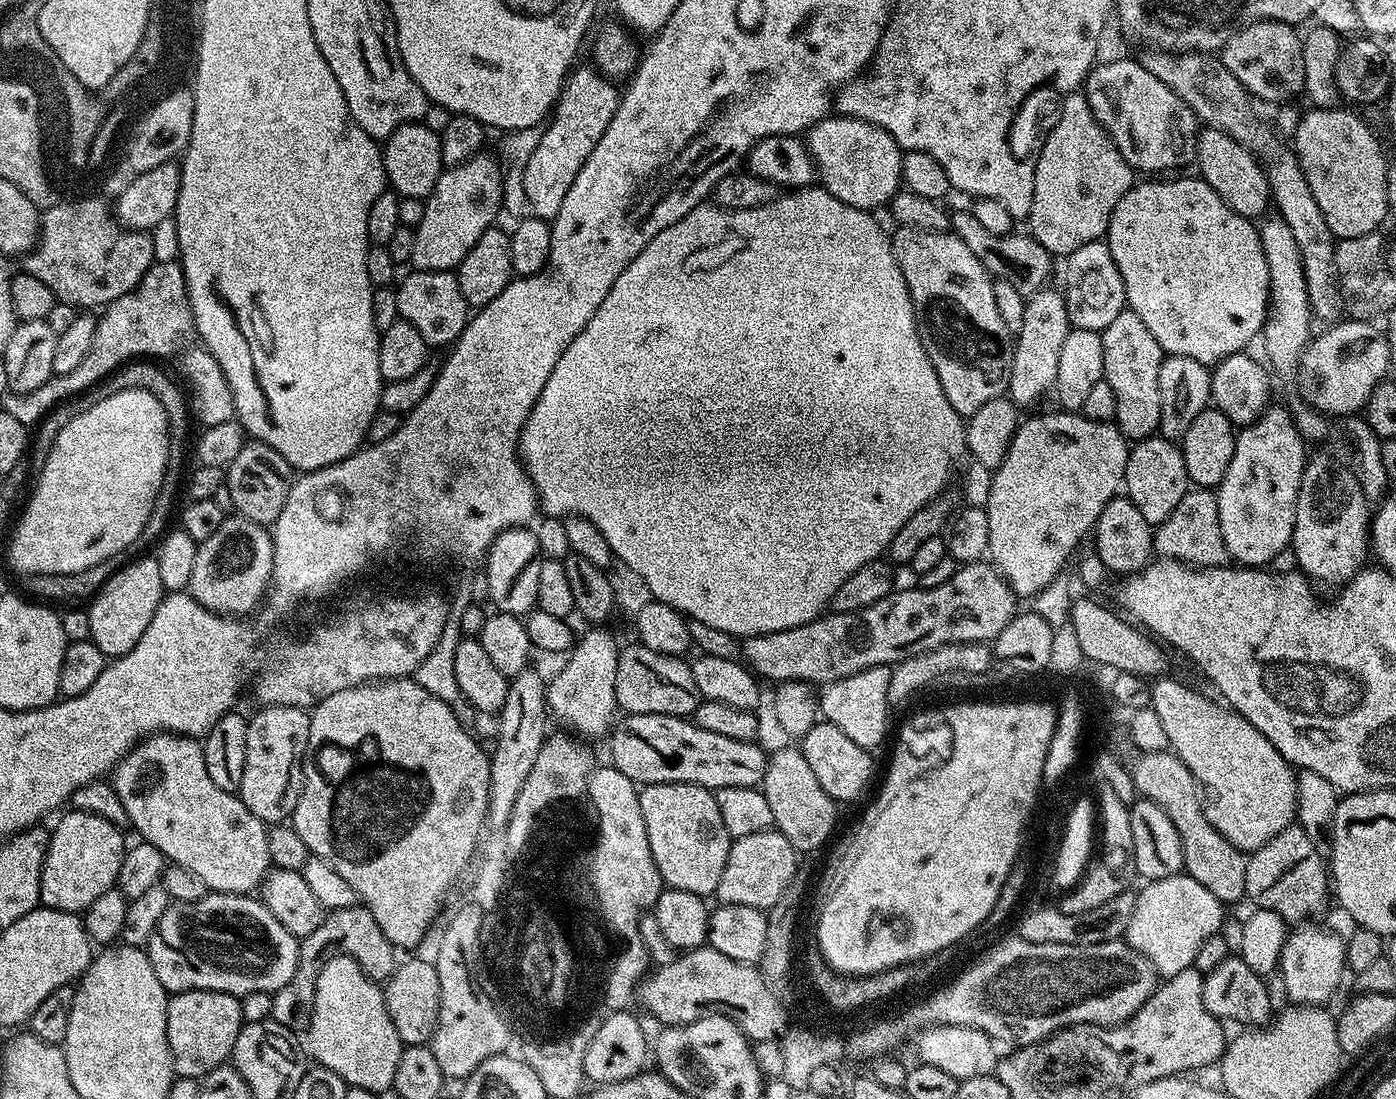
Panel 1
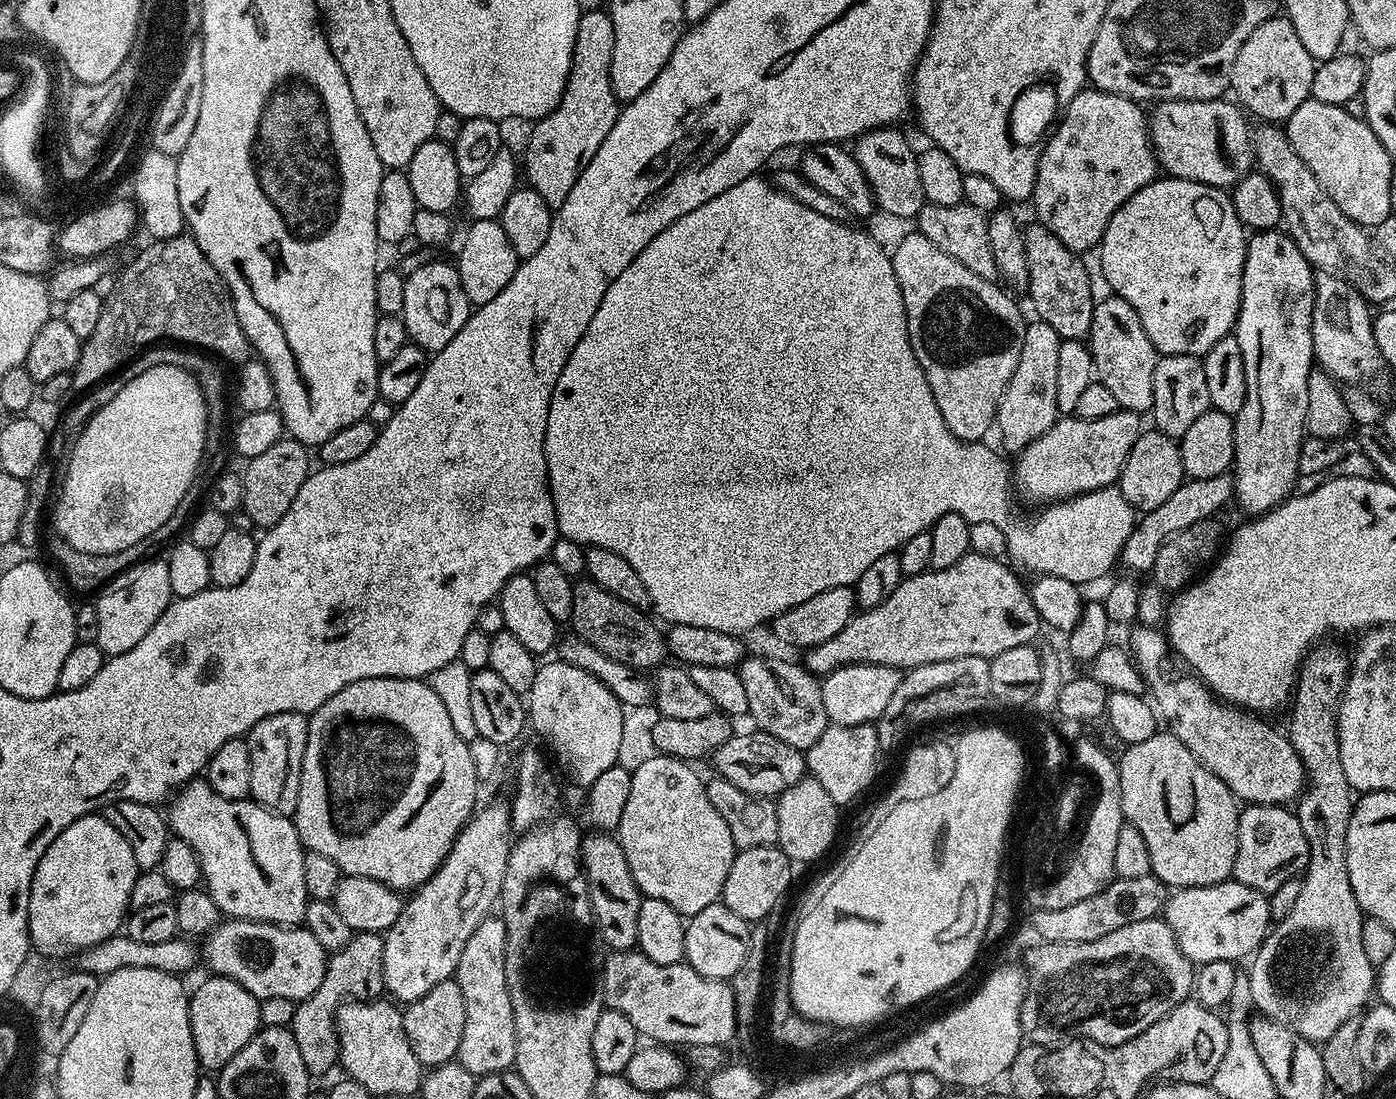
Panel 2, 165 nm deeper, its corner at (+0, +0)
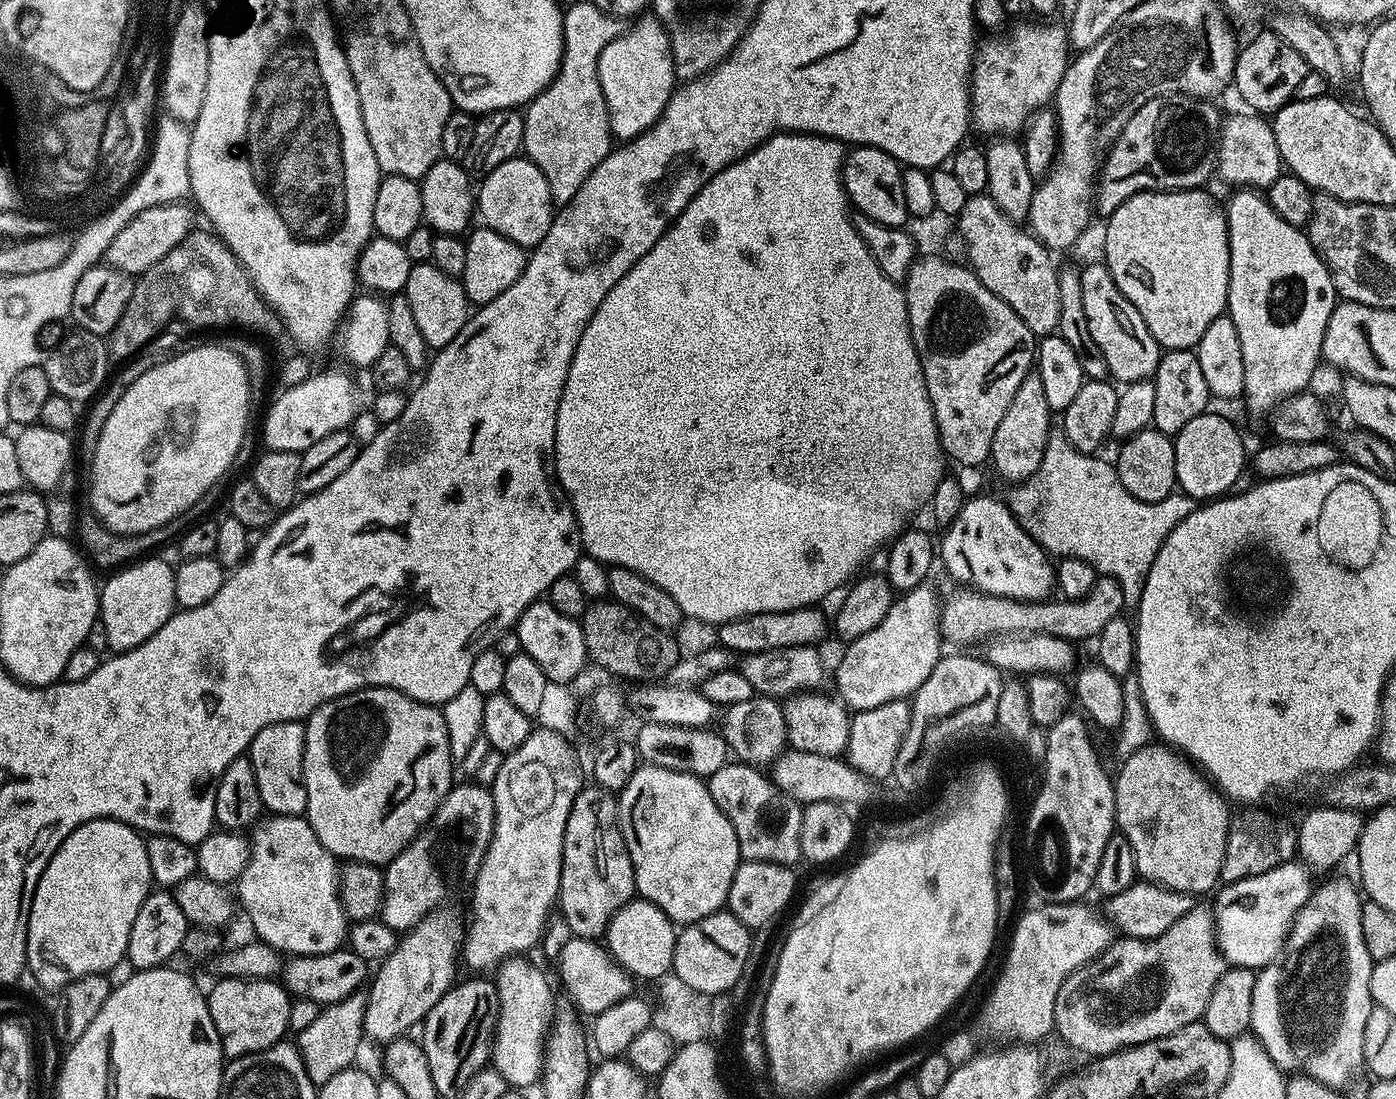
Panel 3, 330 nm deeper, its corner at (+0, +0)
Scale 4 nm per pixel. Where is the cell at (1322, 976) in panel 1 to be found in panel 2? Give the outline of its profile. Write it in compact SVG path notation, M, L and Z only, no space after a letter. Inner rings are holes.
M1332 642L1317 643L1305 656L1294 685L1294 699L1290 704L1292 721L1286 727L1286 735L1294 750L1298 750L1306 777L1306 787L1294 808L1310 846L1308 866L1300 880L1302 894L1294 898L1290 914L1279 917L1278 923L1260 943L1251 957L1252 969L1248 972L1248 992L1252 995L1254 1008L1256 1003L1255 1011L1313 1042L1330 1039L1350 1017L1357 1015L1369 1003L1368 995L1374 992L1374 966L1370 958L1366 958L1362 947L1362 922L1366 917L1360 911L1358 898L1354 898L1354 886L1350 886L1350 874L1346 870L1346 830L1350 830L1354 789L1350 782L1346 782L1346 770L1342 770L1342 754L1336 733L1340 697L1348 686L1350 652L1349 649L1347 652L1336 644L1328 643Z

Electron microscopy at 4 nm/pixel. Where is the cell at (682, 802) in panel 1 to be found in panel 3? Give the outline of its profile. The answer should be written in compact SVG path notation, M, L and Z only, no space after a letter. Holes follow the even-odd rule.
M644 764L637 767L636 773L630 778L630 782L620 789L618 793L618 807L620 810L620 833L624 835L626 850L630 854L630 862L634 866L637 893L643 899L649 900L651 904L662 909L672 919L672 923L677 926L698 922L710 914L721 911L727 905L728 895L730 894L730 882L734 882L736 868L742 863L740 851L738 850L738 838L734 834L734 826L730 826L726 814L722 814L722 810L718 810L718 806L714 806L714 798L710 798L708 785L701 777L691 776L678 770L666 770L662 766Z

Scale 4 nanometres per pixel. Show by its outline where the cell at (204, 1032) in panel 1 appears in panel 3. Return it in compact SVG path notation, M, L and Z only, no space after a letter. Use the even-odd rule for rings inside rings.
M220 978L217 984L207 989L210 1018L214 1018L214 1030L218 1030L218 1038L222 1042L225 1057L245 1056L258 1050L266 1050L270 1046L281 1043L284 1035L289 1035L290 1006L293 997L283 983L271 980L245 980L243 978Z

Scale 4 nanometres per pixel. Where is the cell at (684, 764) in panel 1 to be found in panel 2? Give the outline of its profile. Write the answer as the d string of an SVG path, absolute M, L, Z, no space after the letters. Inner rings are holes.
M752 730L749 736L733 734L726 742L722 742L722 746L718 746L715 760L715 775L726 778L726 782L734 782L738 790L746 790L746 794L751 796L775 798L790 790L794 782L803 780L806 775L804 752L801 749L786 746L786 742L759 730Z

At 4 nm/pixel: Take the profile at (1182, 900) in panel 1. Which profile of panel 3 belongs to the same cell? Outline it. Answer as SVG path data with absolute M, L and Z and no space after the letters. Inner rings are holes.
M1291 859L1266 874L1224 884L1215 893L1216 945L1231 967L1259 970L1280 954L1298 910L1312 897L1311 875L1307 864Z

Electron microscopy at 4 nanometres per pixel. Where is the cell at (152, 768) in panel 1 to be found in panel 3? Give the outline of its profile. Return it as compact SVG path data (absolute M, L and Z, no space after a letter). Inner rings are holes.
M269 815L267 818L261 819L259 823L251 829L250 858L246 862L246 870L242 870L239 880L234 885L235 895L238 897L238 904L244 907L244 912L248 915L248 920L252 923L252 928L257 937L263 940L265 944L276 949L281 954L287 954L289 957L294 956L317 956L318 954L330 954L331 952L341 951L345 947L350 921L348 915L344 913L344 907L340 901L340 870L341 865L338 863L337 857L330 854L330 850L326 850L326 846L322 846L322 842L318 842L318 834L314 834L312 827L308 825L304 816L277 816Z

